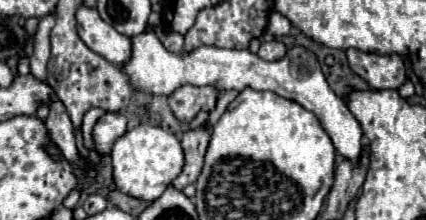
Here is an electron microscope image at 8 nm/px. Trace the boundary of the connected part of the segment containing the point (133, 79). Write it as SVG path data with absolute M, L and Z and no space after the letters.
M148 22L148 28L150 30L144 30L142 34L130 38L130 42L132 42L132 54L130 54L128 62L124 62L120 66L120 70L128 76L130 84L136 90L146 92L146 94L156 94L156 96L170 96L182 84L192 84L192 86L206 86L208 84L208 86L216 86L220 92L222 90L238 90L240 92L246 86L250 86L254 90L270 90L270 92L274 92L278 96L284 96L288 100L294 100L300 106L304 106L306 110L314 112L316 118L320 120L320 124L324 126L324 130L328 132L328 136L332 138L336 150L344 158L356 160L360 156L360 152L362 152L362 128L360 128L360 122L352 116L352 112L348 110L346 102L342 98L338 98L330 90L330 86L328 86L328 82L326 82L320 66L318 66L316 56L312 52L308 52L306 48L294 46L294 48L290 48L286 52L286 56L282 60L274 60L274 62L264 62L262 58L258 58L256 54L252 54L248 50L228 50L228 48L218 48L218 46L198 46L192 52L180 52L180 54L176 54L176 52L170 52L170 50L166 50L162 46L162 42L158 40L158 36L154 32L154 24L152 22Z

